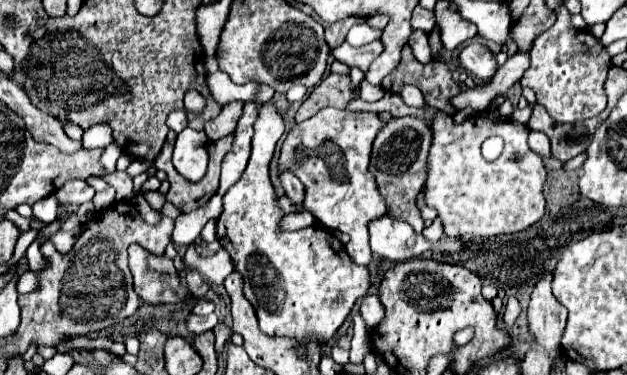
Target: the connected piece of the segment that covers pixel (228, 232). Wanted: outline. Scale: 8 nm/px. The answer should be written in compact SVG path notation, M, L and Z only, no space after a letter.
M270 104L260 106L248 166L224 196L224 210L218 218L218 240L232 256L236 272L244 278L244 296L254 306L264 334L288 336L298 342L316 336L320 344L326 344L344 324L354 302L368 294L370 270L354 264L344 244L324 228L308 226L298 232L278 230L284 212L276 204L268 164L282 132L284 122L276 108Z

